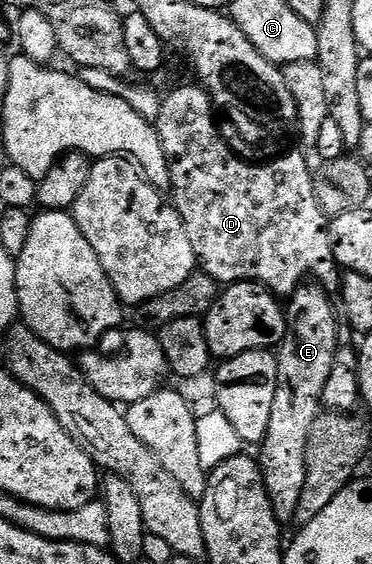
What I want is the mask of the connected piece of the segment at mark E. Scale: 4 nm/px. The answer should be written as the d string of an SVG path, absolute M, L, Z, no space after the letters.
M303 282L299 284L298 288L292 293L285 301L284 307L286 315L288 317L288 323L286 326L286 337L282 339L282 343L278 345L276 349L276 355L278 357L278 377L276 378L276 402L272 402L272 418L268 421L268 430L266 431L266 437L263 438L260 451L260 467L262 470L262 485L266 488L268 498L272 502L272 510L276 514L276 518L280 522L293 521L296 514L296 506L300 506L300 494L304 494L304 478L306 477L306 443L308 442L308 430L312 430L312 422L316 422L316 418L320 415L320 401L324 394L324 386L328 382L328 378L332 374L334 369L334 362L338 358L338 349L340 347L340 339L338 340L338 320L340 324L340 312L332 301L331 293L327 292L321 284L317 282Z

